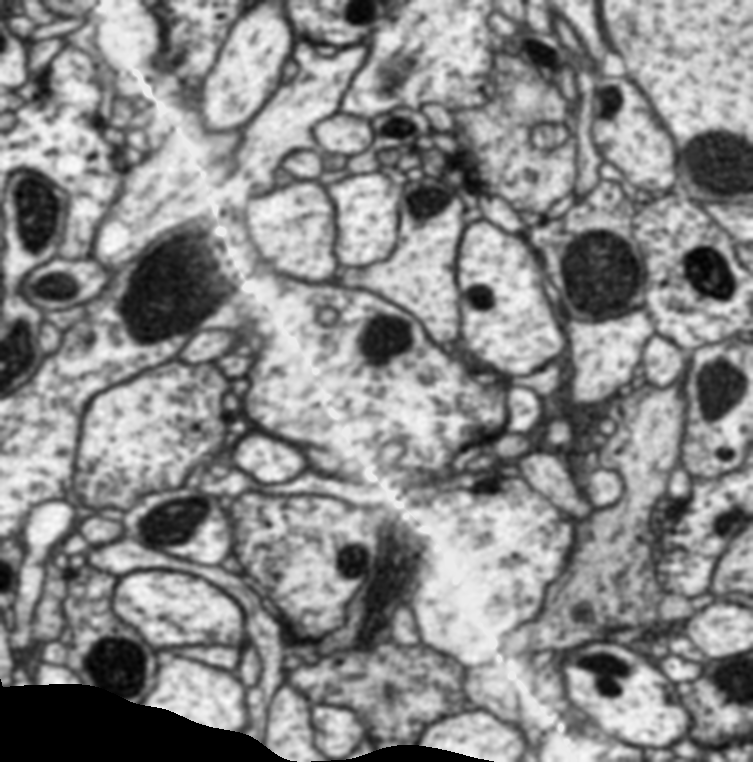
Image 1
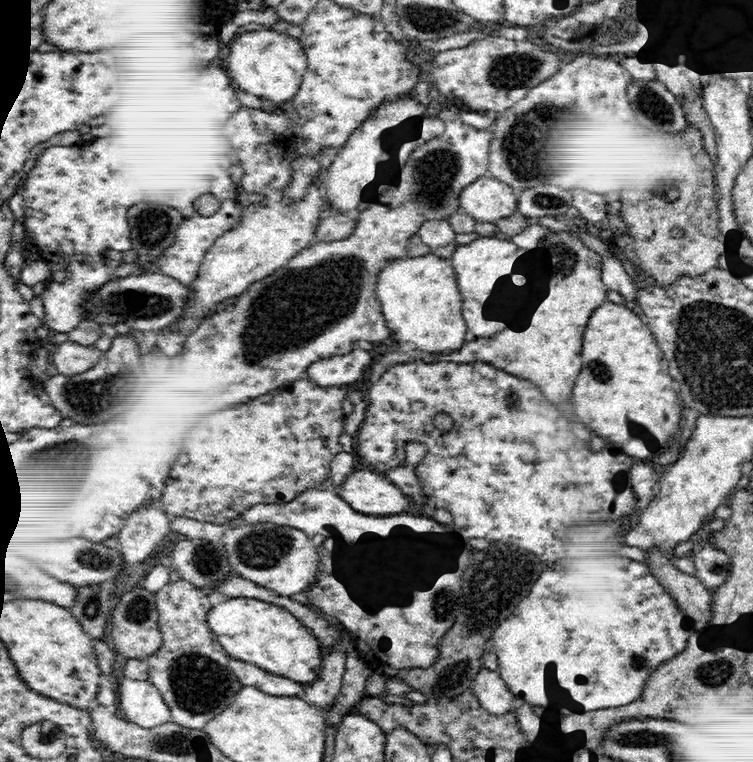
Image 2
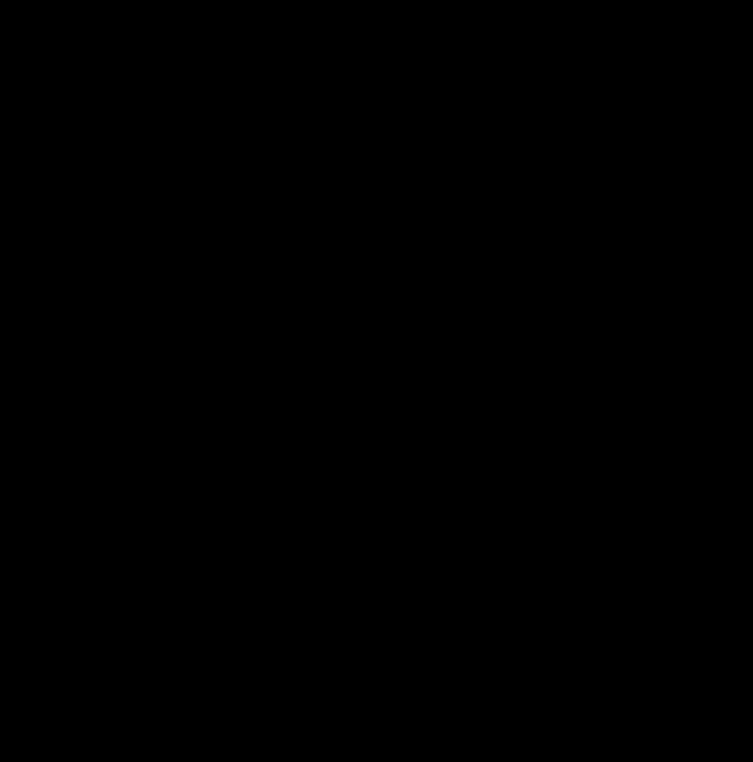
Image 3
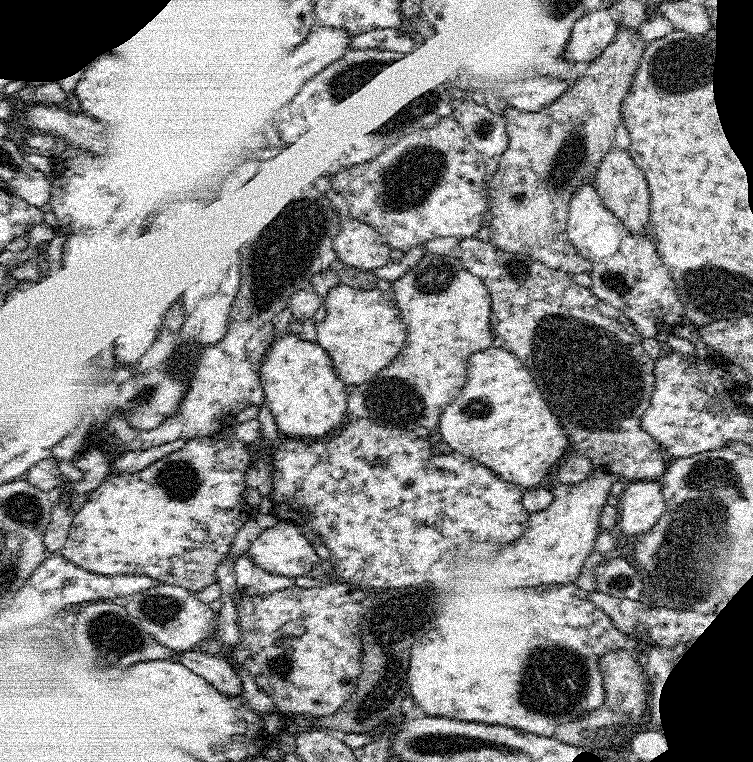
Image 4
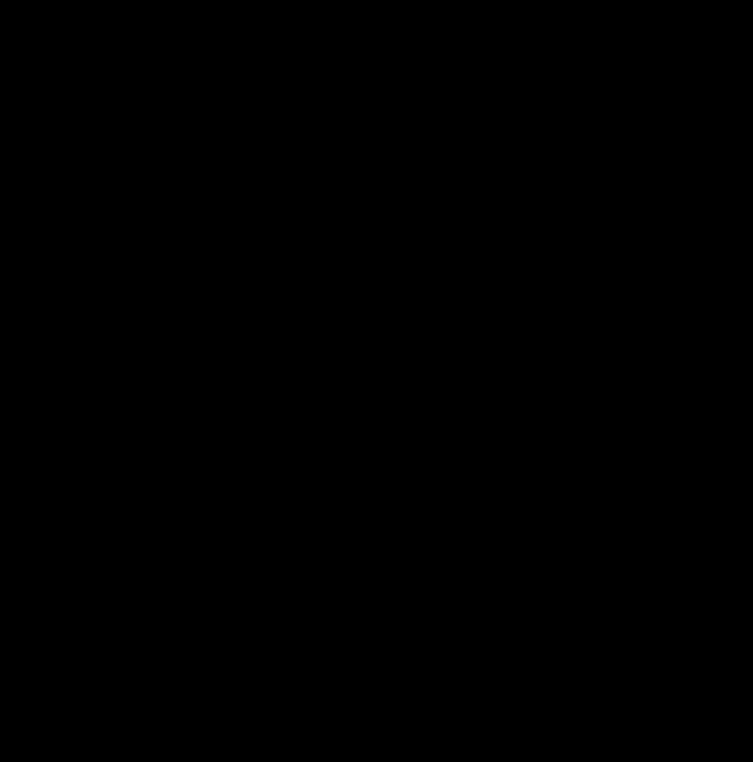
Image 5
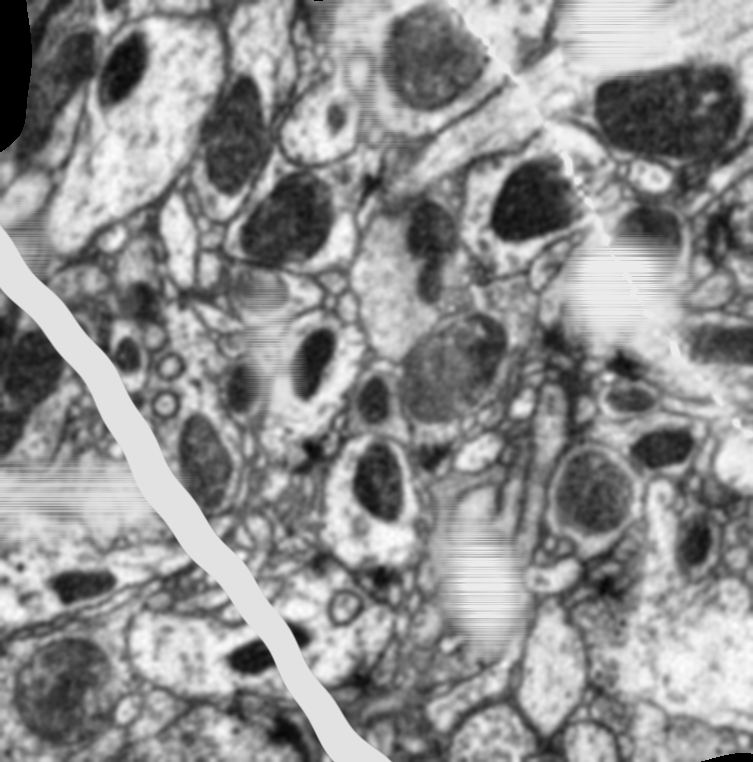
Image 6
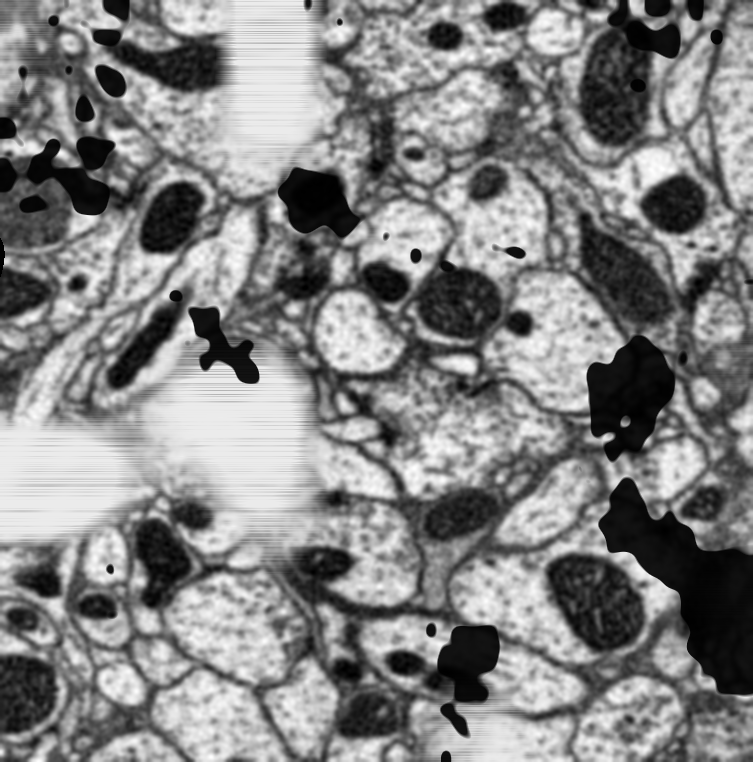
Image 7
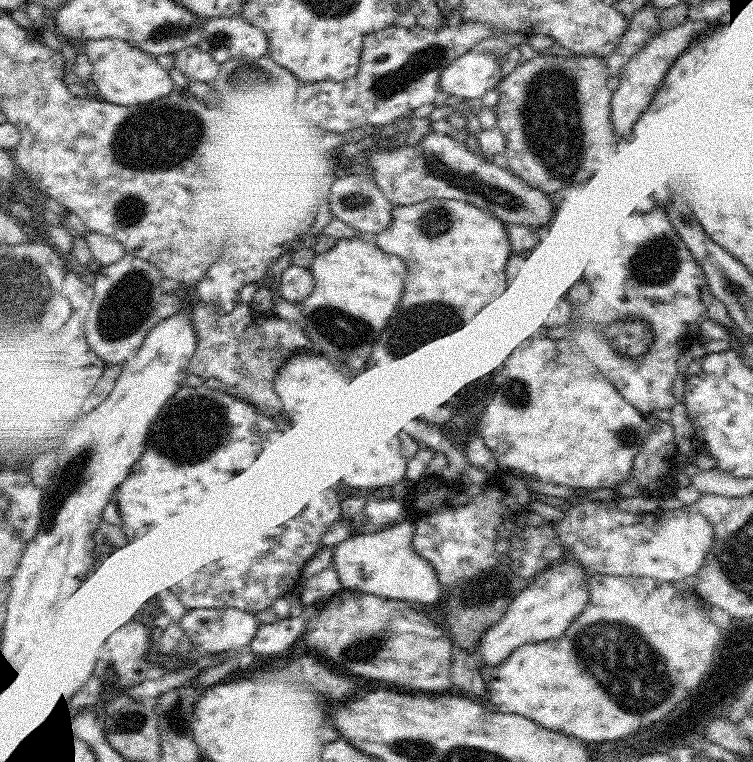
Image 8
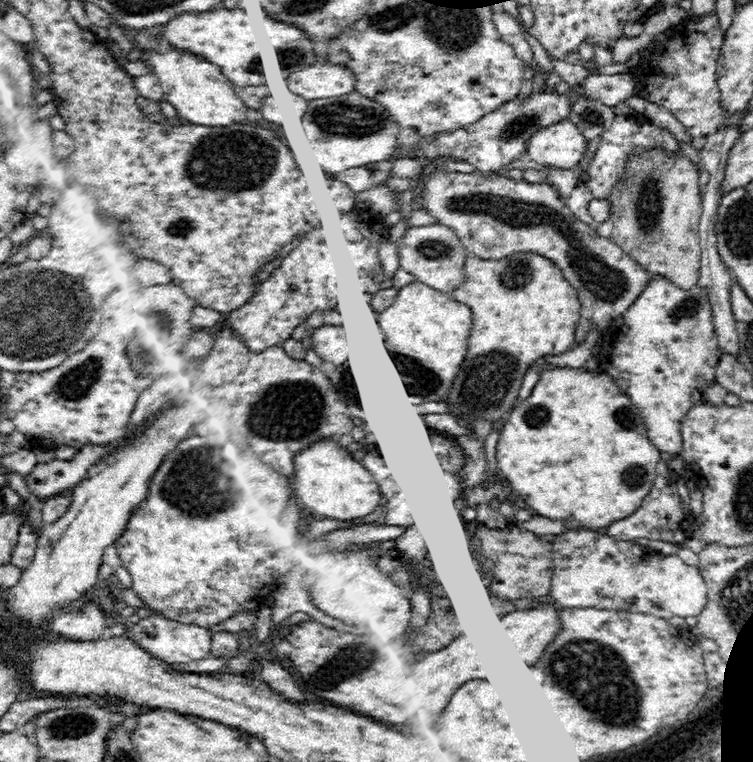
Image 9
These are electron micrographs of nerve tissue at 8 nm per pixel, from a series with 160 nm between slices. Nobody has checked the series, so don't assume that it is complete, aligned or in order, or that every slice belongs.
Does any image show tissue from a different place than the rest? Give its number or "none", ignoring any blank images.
6

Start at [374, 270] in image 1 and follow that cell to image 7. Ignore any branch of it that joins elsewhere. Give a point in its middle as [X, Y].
[503, 220]

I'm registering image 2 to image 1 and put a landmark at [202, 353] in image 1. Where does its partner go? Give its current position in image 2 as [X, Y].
[306, 382]

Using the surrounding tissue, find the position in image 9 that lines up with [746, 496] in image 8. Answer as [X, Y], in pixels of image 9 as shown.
[744, 547]

